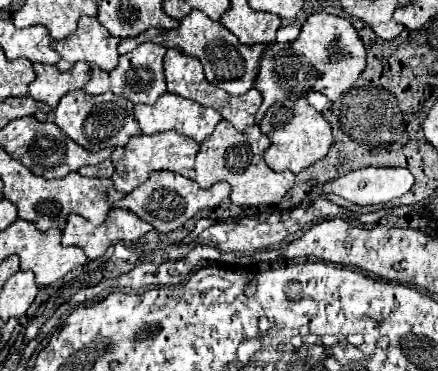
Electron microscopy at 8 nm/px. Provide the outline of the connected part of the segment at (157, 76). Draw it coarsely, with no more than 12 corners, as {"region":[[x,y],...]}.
{"region":[[144,42],[110,72],[90,68],[88,94],[154,104],[166,92],[166,48]]}

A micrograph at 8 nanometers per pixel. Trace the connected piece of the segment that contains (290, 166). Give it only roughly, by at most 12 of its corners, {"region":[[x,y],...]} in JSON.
{"region":[[284,100],[260,122],[274,172],[324,158],[330,122],[306,100]]}

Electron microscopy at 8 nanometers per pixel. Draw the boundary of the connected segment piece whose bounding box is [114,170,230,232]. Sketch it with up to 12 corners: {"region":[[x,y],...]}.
{"region":[[168,170],[152,172],[114,208],[158,232],[230,196],[228,182],[200,188]]}

